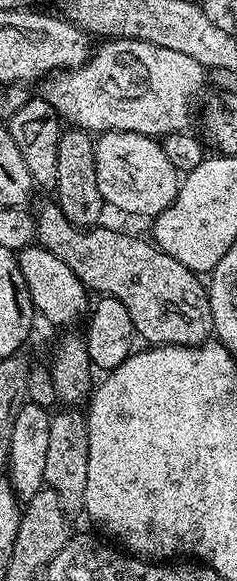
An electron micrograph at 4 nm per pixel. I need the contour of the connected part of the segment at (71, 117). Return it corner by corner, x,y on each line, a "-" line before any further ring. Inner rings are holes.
113,38
101,41
97,46
100,47
97,50
95,47
81,66
59,71
39,83
39,97
45,98
69,127
89,132
134,132
155,139
165,134
178,134
191,127
188,125
192,122
196,101
204,90
204,82
206,86
205,66
182,52
158,48
158,44
142,40

